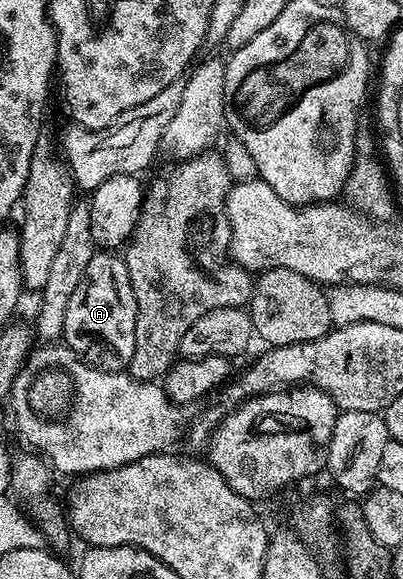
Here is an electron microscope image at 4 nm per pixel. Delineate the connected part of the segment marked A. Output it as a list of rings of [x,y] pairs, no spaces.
[[[98,251],[86,263],[86,271],[70,295],[64,320],[63,344],[83,355],[97,369],[111,373],[127,370],[134,355],[136,300],[130,283],[130,271],[123,256],[112,251]]]

